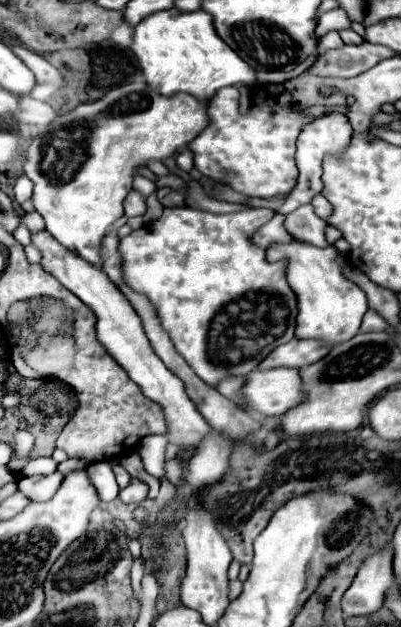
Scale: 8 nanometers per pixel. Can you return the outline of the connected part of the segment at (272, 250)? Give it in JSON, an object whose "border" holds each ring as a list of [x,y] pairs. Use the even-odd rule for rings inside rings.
{"border":[[[304,241],[272,243],[266,249],[266,261],[286,261],[286,281],[290,281],[290,289],[294,289],[298,297],[298,339],[320,339],[326,345],[336,345],[358,333],[362,317],[368,311],[366,293],[342,277],[342,265],[346,257],[340,255],[334,245],[320,249]]]}

